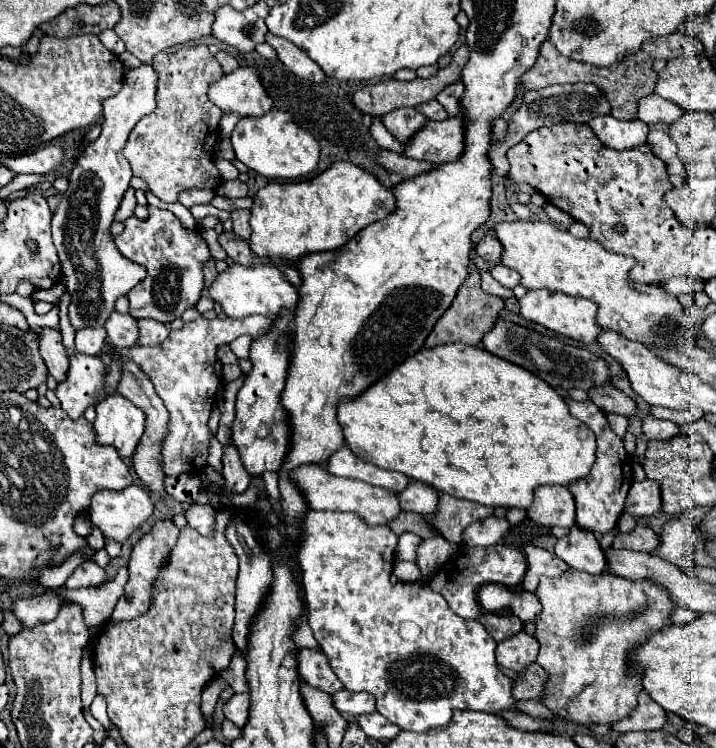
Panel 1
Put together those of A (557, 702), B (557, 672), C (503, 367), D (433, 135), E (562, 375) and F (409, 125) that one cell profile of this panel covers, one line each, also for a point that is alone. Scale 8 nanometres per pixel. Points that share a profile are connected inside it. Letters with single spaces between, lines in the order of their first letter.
A B
C
D
E
F

